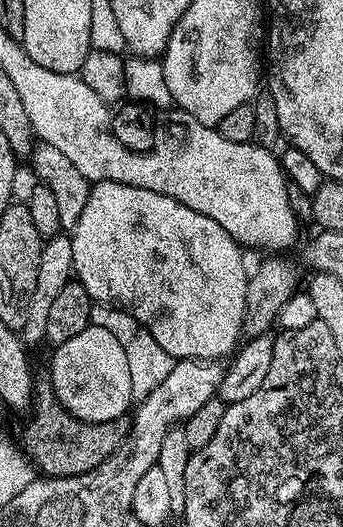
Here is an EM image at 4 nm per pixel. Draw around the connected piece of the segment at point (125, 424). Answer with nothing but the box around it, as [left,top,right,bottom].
[20,377,131,479]

